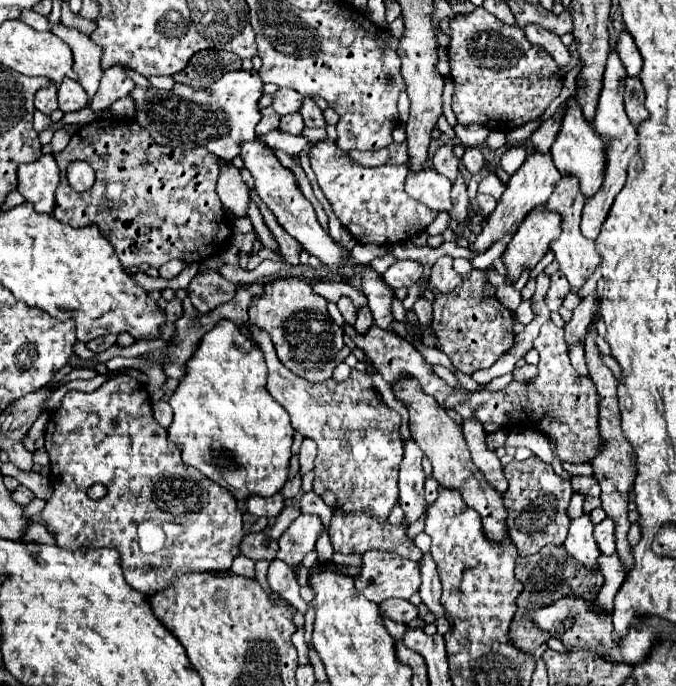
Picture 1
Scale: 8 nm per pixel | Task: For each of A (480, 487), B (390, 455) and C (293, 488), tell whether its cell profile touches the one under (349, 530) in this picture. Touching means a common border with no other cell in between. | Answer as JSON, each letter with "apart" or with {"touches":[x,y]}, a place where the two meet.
{"A":"apart","B":{"touches":[363,511]},"C":"apart"}

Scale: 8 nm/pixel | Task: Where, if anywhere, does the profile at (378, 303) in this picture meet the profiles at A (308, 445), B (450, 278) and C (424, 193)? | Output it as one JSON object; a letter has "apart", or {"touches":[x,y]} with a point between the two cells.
{"A":"apart","B":"apart","C":"apart"}

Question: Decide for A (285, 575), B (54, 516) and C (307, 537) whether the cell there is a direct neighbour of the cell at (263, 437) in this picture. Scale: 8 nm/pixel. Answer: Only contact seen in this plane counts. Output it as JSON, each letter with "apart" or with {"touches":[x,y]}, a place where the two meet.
{"A":"apart","B":{"touches":[180,455]},"C":"apart"}

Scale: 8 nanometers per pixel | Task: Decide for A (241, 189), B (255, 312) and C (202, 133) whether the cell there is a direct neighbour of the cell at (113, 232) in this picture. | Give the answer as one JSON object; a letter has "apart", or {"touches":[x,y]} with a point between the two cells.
{"A":{"touches":[215,185]},"B":"apart","C":{"touches":[171,146]}}

